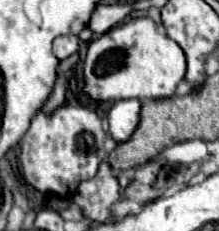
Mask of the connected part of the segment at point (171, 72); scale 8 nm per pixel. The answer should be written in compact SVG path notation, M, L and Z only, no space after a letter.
M150 17L126 21L100 39L92 39L84 61L84 91L96 101L118 99L162 99L172 97L186 75L184 49L168 39L166 31Z

